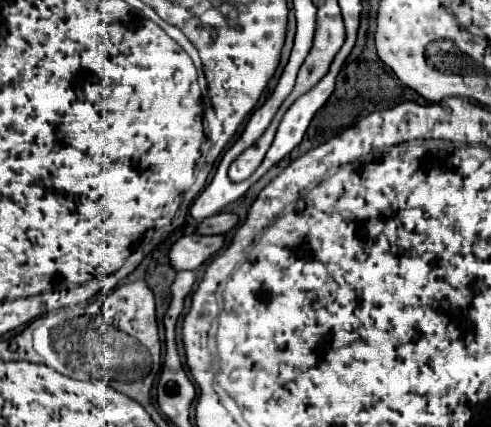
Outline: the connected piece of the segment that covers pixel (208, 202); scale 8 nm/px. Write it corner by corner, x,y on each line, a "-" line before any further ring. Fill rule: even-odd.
221,157
221,161
217,165
217,171
215,171
211,183
203,189
203,193
191,205
191,217
195,221
203,221
203,219
211,217
211,215
215,215
223,207
227,207
229,203
233,203
241,195
245,195
247,189
253,183
255,181
243,181
243,183
229,181
227,169
225,169
225,157

